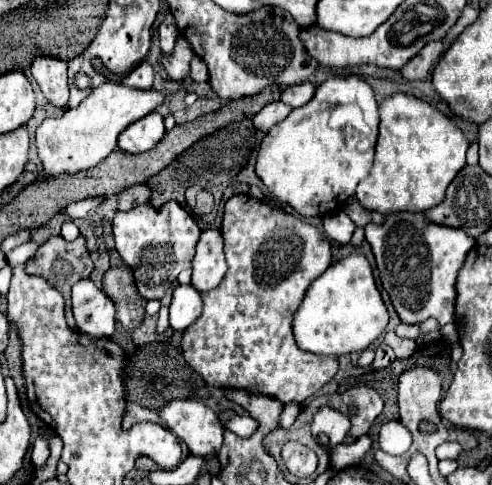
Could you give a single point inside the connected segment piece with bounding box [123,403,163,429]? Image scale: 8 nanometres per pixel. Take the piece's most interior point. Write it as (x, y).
(134, 413)

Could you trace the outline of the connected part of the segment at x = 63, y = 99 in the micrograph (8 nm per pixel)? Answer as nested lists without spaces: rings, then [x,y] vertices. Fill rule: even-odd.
[[[37,57],[31,65],[33,79],[53,107],[65,107],[69,99],[67,63],[53,57]]]

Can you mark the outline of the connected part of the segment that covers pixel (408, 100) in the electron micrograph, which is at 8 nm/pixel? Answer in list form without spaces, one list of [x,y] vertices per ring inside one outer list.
[[[403,93],[385,99],[379,105],[379,115],[381,115],[381,123],[379,123],[379,139],[375,147],[373,169],[371,175],[357,185],[357,195],[355,195],[357,201],[365,209],[377,211],[381,215],[393,215],[393,211],[427,211],[429,207],[435,207],[437,203],[441,203],[441,199],[445,199],[445,191],[449,183],[465,167],[465,151],[469,143],[463,131],[457,129],[457,125],[435,107],[427,105],[417,97]]]

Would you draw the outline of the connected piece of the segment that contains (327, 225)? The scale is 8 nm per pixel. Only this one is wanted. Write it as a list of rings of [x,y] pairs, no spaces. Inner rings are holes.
[[[333,211],[323,217],[323,229],[329,239],[333,239],[339,245],[345,245],[351,241],[351,235],[355,231],[353,221],[343,211]]]

